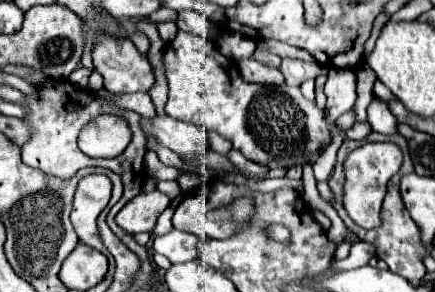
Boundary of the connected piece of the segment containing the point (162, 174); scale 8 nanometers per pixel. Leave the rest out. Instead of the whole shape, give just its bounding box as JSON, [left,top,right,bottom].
[144,151,178,181]

